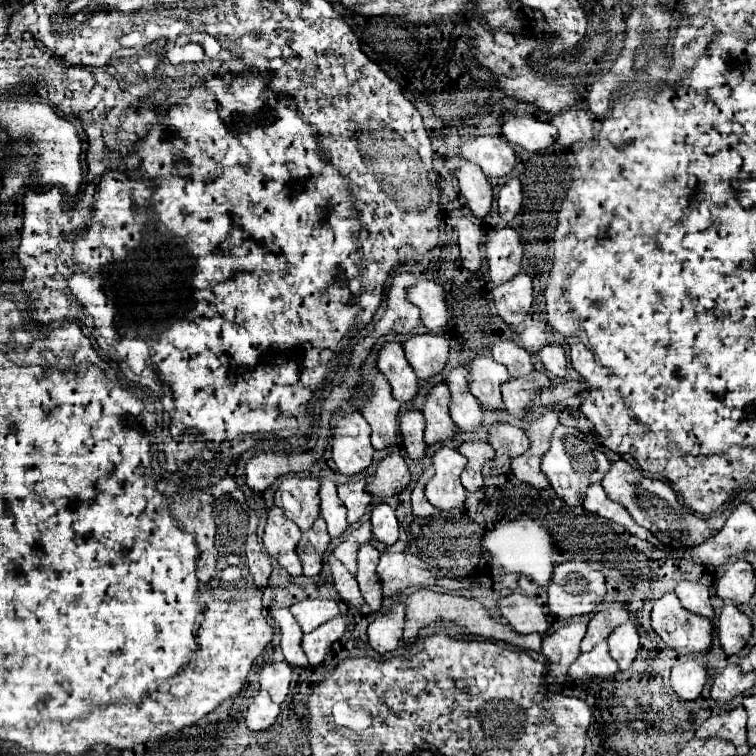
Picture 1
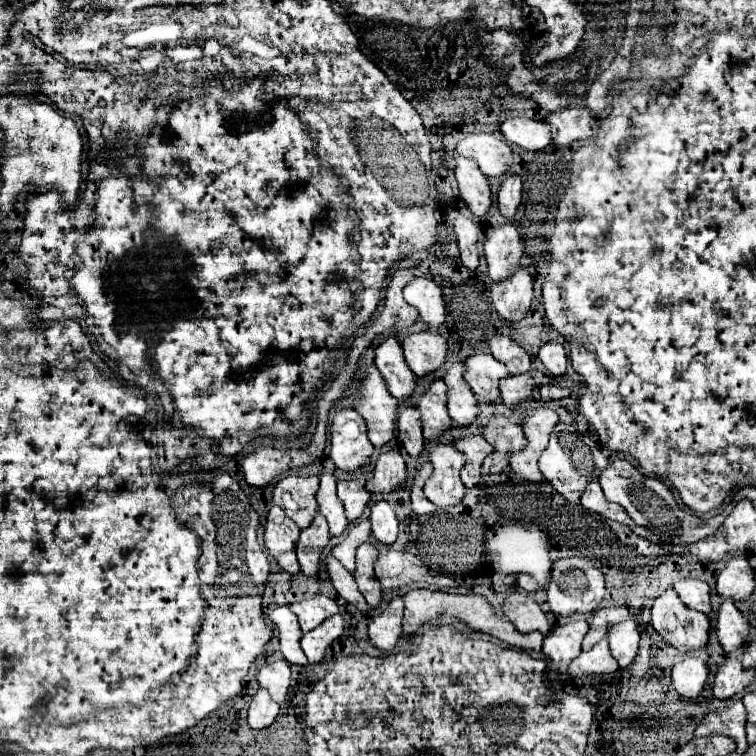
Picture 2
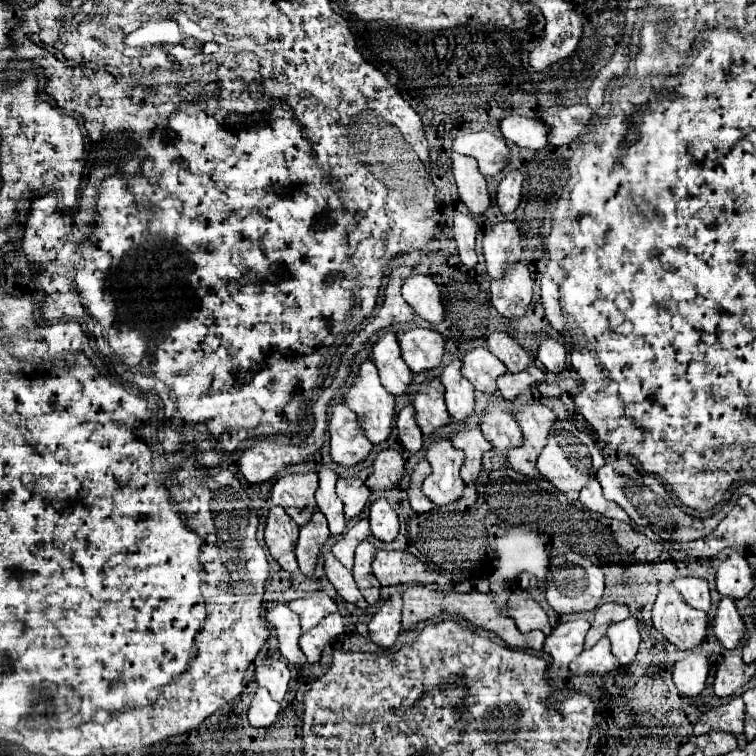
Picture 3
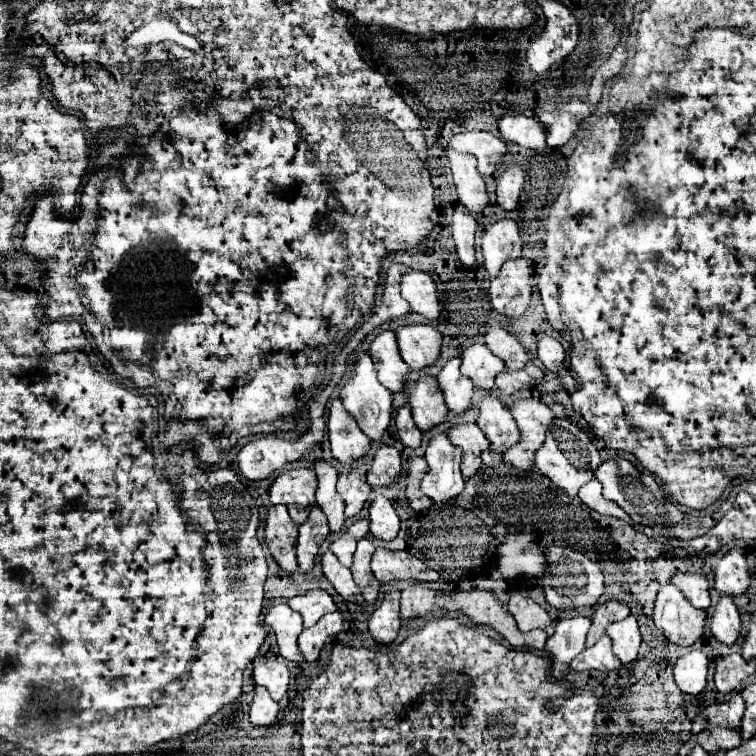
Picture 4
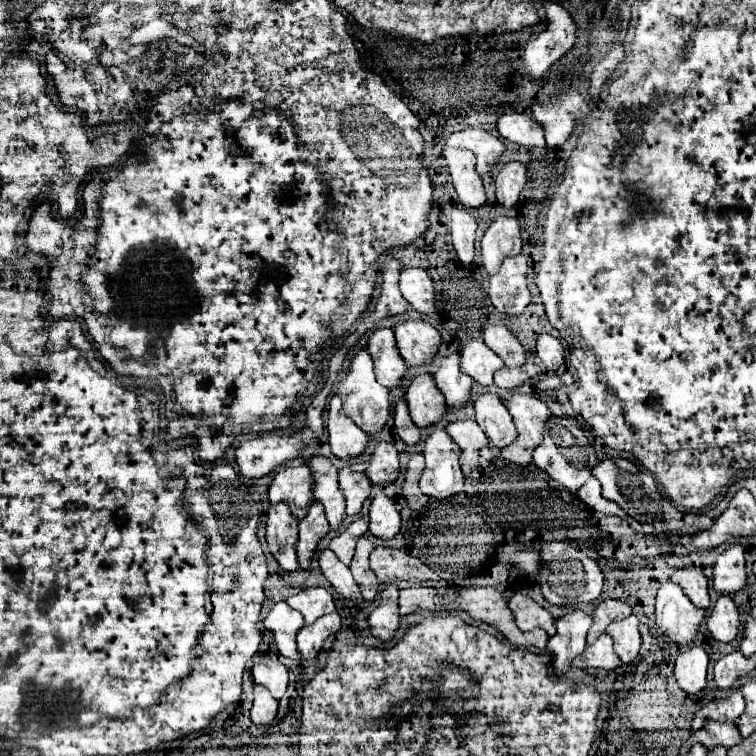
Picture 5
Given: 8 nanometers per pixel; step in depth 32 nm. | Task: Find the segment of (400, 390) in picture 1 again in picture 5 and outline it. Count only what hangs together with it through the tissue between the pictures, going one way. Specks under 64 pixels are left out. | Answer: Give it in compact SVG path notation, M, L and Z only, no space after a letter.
M392 328L376 330L368 340L368 352L374 360L378 382L386 388L398 388L408 366L398 354Z

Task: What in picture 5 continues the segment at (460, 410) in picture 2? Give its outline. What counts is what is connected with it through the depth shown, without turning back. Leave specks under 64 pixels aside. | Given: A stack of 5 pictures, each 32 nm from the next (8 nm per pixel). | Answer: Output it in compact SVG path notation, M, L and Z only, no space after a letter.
M452 354L442 358L442 366L434 374L436 386L446 398L448 408L464 408L470 404L470 394L472 394L472 384L474 380L460 370L460 356Z

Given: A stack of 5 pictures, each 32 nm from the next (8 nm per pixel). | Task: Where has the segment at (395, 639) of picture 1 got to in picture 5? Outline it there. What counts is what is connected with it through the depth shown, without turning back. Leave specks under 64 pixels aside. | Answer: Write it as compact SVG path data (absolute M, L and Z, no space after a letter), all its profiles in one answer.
M388 586L380 594L380 604L374 608L374 612L368 618L372 636L380 640L392 640L398 626L400 626L400 614L398 614L398 588Z

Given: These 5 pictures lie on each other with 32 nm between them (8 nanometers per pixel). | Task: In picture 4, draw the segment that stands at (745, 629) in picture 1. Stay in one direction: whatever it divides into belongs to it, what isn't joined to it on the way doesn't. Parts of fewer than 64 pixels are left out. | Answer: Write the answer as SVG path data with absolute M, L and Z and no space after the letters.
M722 596L720 602L716 604L716 610L710 618L710 630L714 638L726 646L732 646L738 640L742 622L740 622L740 612L730 596Z

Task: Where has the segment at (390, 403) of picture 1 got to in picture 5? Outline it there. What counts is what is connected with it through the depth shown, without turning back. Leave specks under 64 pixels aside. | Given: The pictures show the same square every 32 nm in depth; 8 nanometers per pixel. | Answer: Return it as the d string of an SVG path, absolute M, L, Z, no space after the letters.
M368 350L356 352L350 372L344 376L344 380L338 384L338 392L344 398L344 410L346 414L360 426L368 436L376 436L390 418L390 390L384 388L376 376L374 376L374 364L368 354Z

